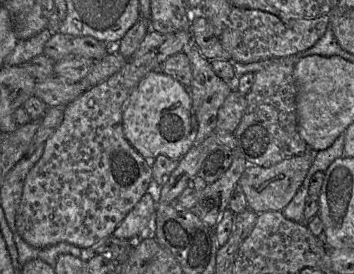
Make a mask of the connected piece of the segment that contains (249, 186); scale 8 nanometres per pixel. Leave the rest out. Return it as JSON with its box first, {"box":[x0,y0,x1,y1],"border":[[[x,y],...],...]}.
{"box":[238,149,315,214],"border":[[[308,149],[302,155],[283,158],[280,162],[270,167],[247,165],[238,184],[245,194],[248,209],[256,214],[268,211],[282,211],[301,187],[313,162],[315,153]]]}

